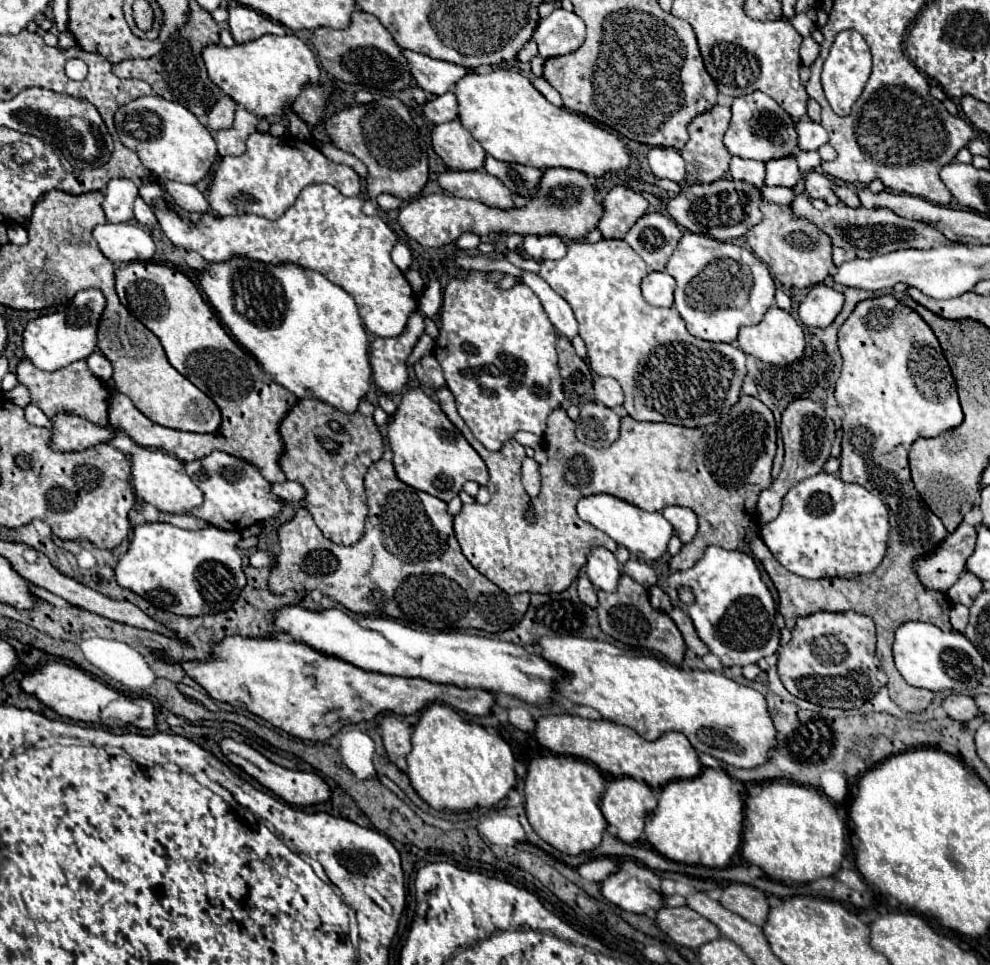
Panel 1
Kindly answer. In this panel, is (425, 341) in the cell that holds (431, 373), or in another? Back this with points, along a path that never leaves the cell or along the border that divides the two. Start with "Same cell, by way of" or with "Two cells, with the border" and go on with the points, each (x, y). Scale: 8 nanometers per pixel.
Two cells, with the border (413, 367), (417, 362), (419, 362), (419, 360), (421, 360), (421, 358), (424, 358), (428, 355), (432, 355)

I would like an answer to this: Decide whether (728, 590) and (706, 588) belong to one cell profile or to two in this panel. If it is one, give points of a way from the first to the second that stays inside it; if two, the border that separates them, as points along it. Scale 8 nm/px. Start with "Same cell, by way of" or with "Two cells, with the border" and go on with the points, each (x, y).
Same cell, by way of (717, 589)

